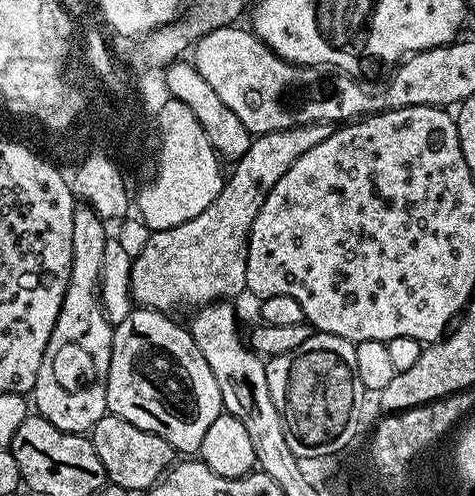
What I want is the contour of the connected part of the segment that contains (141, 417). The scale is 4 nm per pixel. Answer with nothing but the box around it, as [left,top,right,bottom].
[106,306,220,455]

